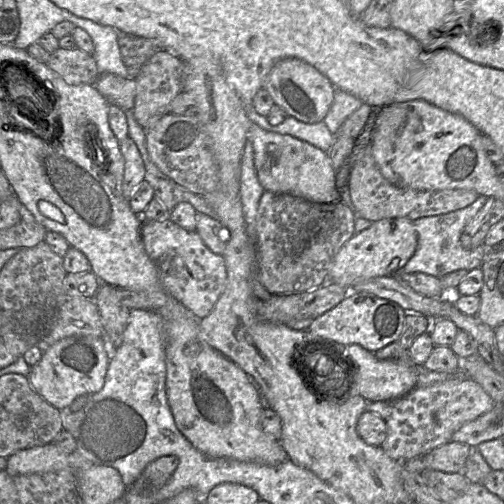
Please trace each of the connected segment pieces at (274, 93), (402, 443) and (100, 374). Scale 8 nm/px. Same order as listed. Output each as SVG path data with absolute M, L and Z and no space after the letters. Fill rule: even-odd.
M286 58L275 63L267 74L263 87L271 95L274 104L280 106L286 115L304 123L323 121L336 91L333 83L325 75L298 58Z
M454 377L431 386L416 387L394 400L370 402L367 411L380 416L388 426L388 436L381 448L393 460L404 463L449 443L454 432L495 405L478 383L468 377Z
M91 335L66 337L43 348L41 360L31 367L27 378L43 399L62 411L78 396L91 395L102 388L110 352L105 338Z

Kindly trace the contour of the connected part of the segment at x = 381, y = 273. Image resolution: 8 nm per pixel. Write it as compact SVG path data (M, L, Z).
M389 218L374 221L360 233L355 233L334 257L328 273L328 281L343 288L376 277L395 276L414 255L418 243L413 221L408 218Z

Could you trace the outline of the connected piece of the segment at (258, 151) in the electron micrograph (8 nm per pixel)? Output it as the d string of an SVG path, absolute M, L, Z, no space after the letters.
M250 120L247 139L252 143L254 167L264 191L289 193L317 203L342 201L336 164L326 150L288 134L265 130Z

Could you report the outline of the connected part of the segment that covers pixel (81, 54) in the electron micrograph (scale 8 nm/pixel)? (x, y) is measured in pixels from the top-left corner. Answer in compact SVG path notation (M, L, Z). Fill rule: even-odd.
M73 47L58 48L50 54L48 67L70 84L94 84L98 69L93 55Z

